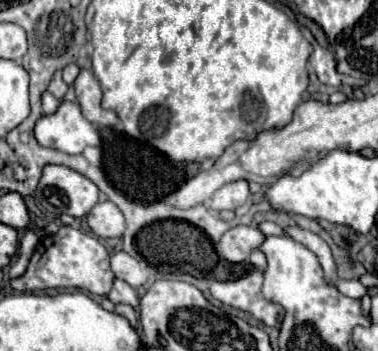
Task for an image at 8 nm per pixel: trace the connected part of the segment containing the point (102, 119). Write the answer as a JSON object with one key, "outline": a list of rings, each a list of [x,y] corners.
{"outline":[[[81,70],[79,76],[75,78],[75,94],[77,94],[77,102],[81,106],[83,116],[99,126],[99,128],[113,128],[117,124],[117,116],[111,110],[103,110],[101,108],[101,86],[95,80],[91,70]]]}

